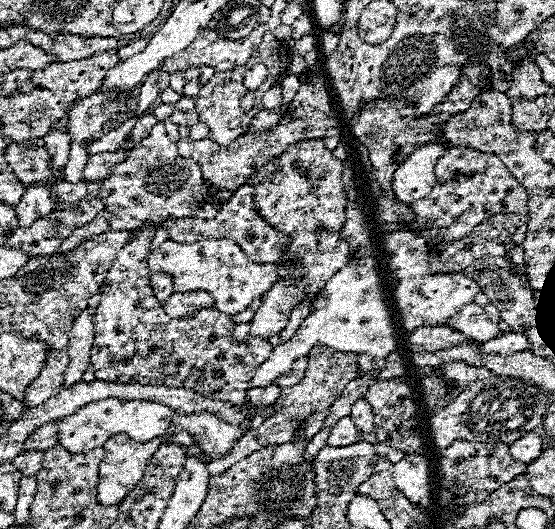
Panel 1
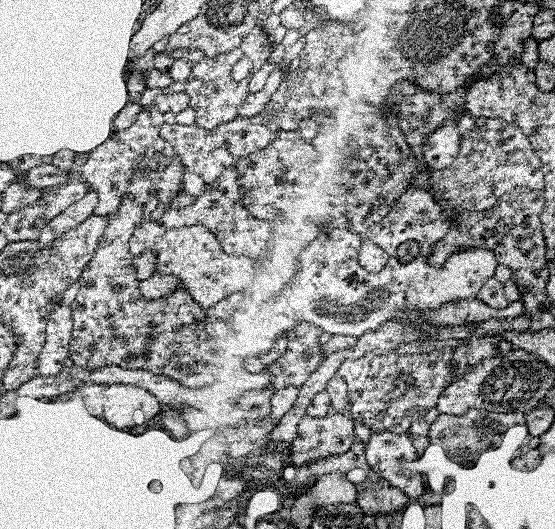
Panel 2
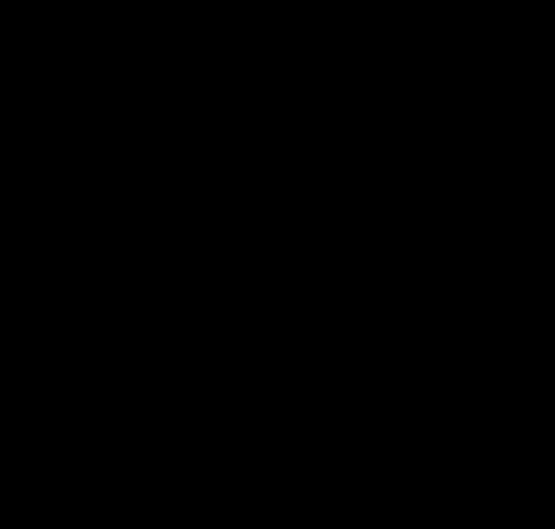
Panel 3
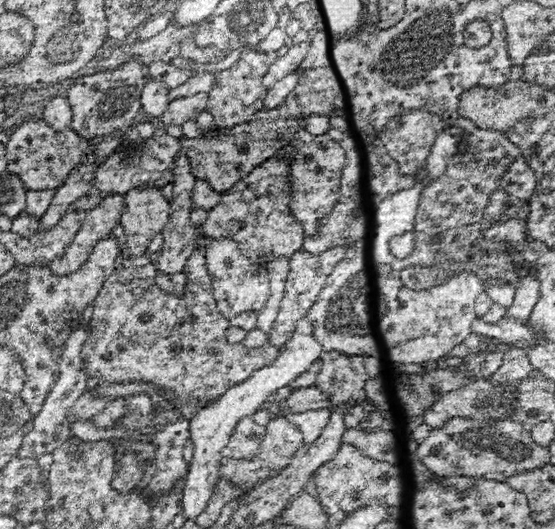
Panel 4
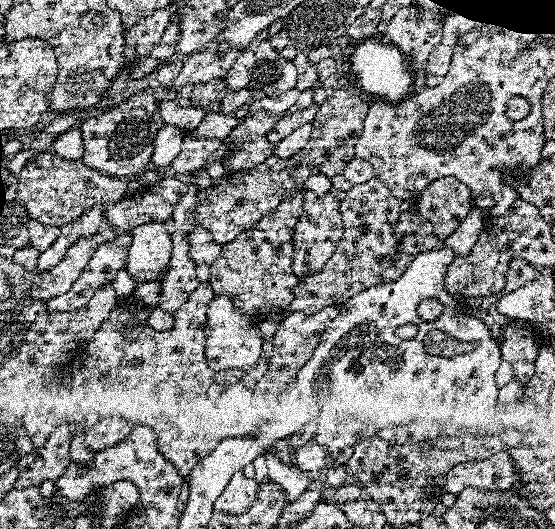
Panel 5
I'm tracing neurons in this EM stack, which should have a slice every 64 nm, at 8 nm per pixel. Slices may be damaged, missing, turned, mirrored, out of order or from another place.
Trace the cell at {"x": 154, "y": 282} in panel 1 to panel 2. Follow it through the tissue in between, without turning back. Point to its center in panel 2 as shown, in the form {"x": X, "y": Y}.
{"x": 145, "y": 265}

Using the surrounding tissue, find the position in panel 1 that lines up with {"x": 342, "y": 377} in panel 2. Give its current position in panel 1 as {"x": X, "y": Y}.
{"x": 366, "y": 403}

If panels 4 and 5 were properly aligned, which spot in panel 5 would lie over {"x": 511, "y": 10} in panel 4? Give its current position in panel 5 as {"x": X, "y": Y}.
{"x": 552, "y": 87}

